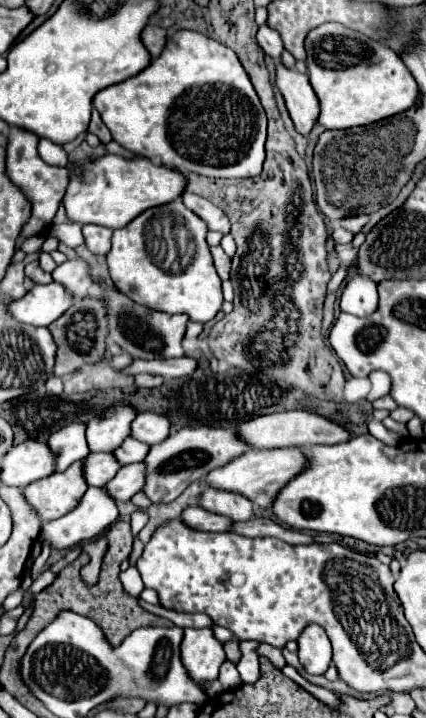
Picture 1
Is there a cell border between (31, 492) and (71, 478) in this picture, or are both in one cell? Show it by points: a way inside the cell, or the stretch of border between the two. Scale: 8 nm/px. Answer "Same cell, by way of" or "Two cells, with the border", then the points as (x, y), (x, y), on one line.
Same cell, by way of (52, 495)

